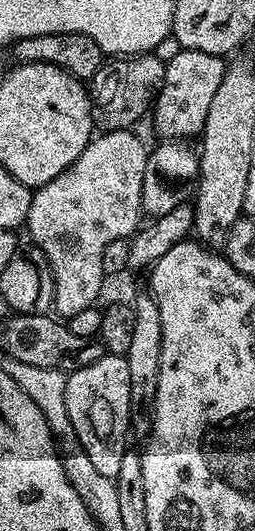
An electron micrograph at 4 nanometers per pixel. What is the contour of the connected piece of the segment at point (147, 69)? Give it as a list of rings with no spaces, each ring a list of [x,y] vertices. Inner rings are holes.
[[[143,52],[140,55],[120,56],[108,60],[102,70],[92,79],[92,86],[100,91],[101,98],[96,98],[91,111],[92,124],[102,132],[128,130],[135,121],[139,120],[147,111],[152,108],[155,96],[159,94],[159,89],[164,83],[164,69],[166,62],[164,58],[157,57],[158,54]]]

